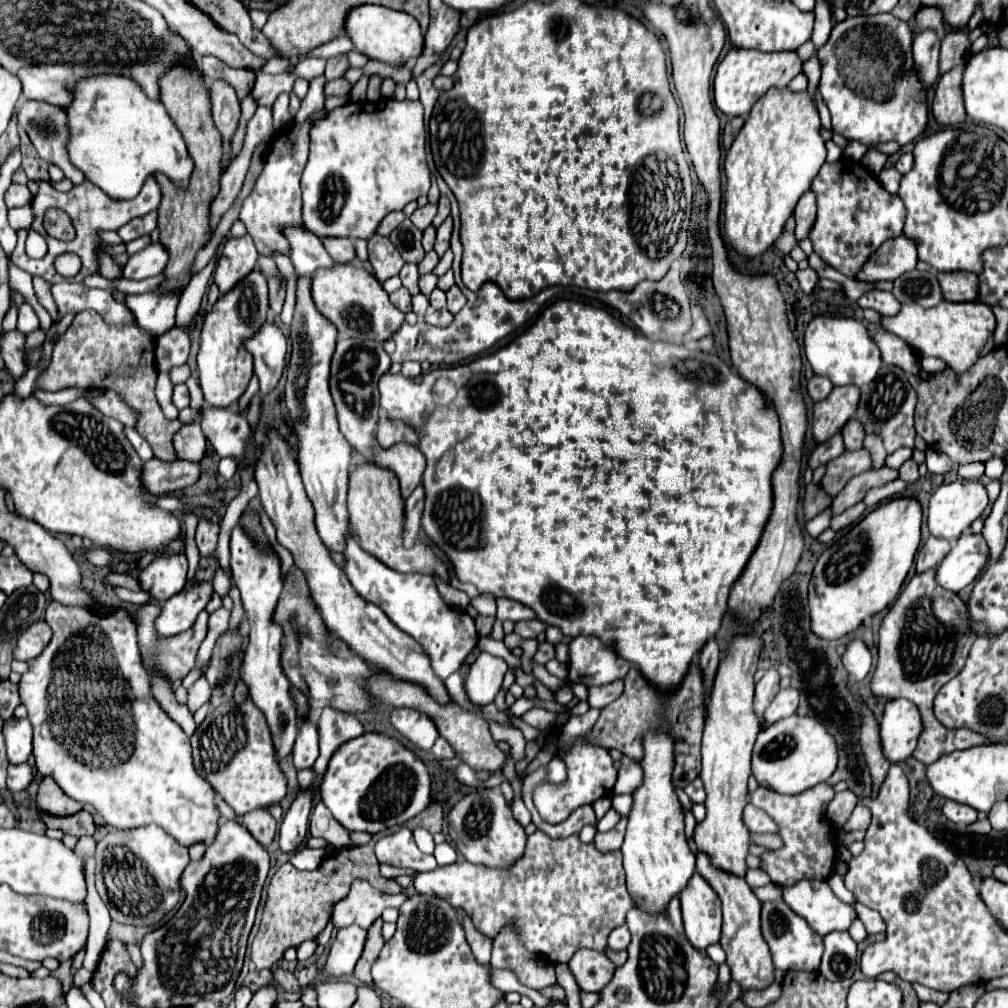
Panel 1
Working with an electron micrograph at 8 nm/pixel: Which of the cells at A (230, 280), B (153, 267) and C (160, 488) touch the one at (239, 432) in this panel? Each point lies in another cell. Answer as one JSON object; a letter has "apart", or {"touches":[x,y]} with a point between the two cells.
{"A":"apart","B":"apart","C":"apart"}

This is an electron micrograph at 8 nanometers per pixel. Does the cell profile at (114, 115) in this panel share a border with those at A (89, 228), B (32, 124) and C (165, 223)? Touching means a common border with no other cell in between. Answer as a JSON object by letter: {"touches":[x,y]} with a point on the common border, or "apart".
{"A":{"touches":[113,197]},"B":{"touches":[67,145]},"C":{"touches":[186,149]}}

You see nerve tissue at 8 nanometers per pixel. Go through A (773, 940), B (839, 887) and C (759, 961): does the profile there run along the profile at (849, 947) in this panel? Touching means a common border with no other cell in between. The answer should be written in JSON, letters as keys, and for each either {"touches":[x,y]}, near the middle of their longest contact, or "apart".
{"A":{"touches":[822,953]},"B":"apart","C":"apart"}

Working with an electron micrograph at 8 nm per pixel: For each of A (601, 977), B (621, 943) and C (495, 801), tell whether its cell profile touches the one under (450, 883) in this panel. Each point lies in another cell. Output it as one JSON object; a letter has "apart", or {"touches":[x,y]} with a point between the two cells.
{"A":{"touches":[584,948]},"B":{"touches":[610,933]},"C":{"touches":[495,867]}}

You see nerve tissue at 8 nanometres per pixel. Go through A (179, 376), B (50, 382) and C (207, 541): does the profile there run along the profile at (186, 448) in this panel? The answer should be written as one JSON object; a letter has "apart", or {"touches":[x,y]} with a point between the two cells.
{"A":"apart","B":{"touches":[172,444]},"C":"apart"}

